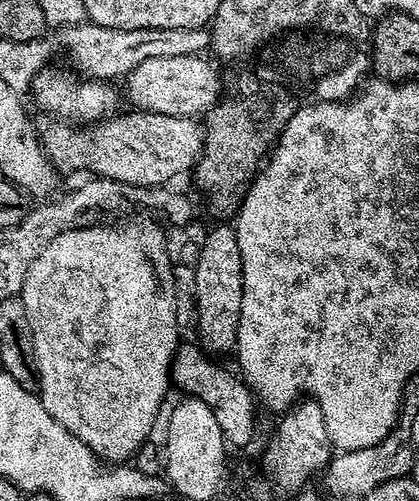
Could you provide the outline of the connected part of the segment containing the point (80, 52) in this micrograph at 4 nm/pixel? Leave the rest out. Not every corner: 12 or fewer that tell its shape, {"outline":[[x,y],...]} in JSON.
{"outline":[[206,27],[62,29],[88,77],[126,77],[145,58],[198,56]]}

